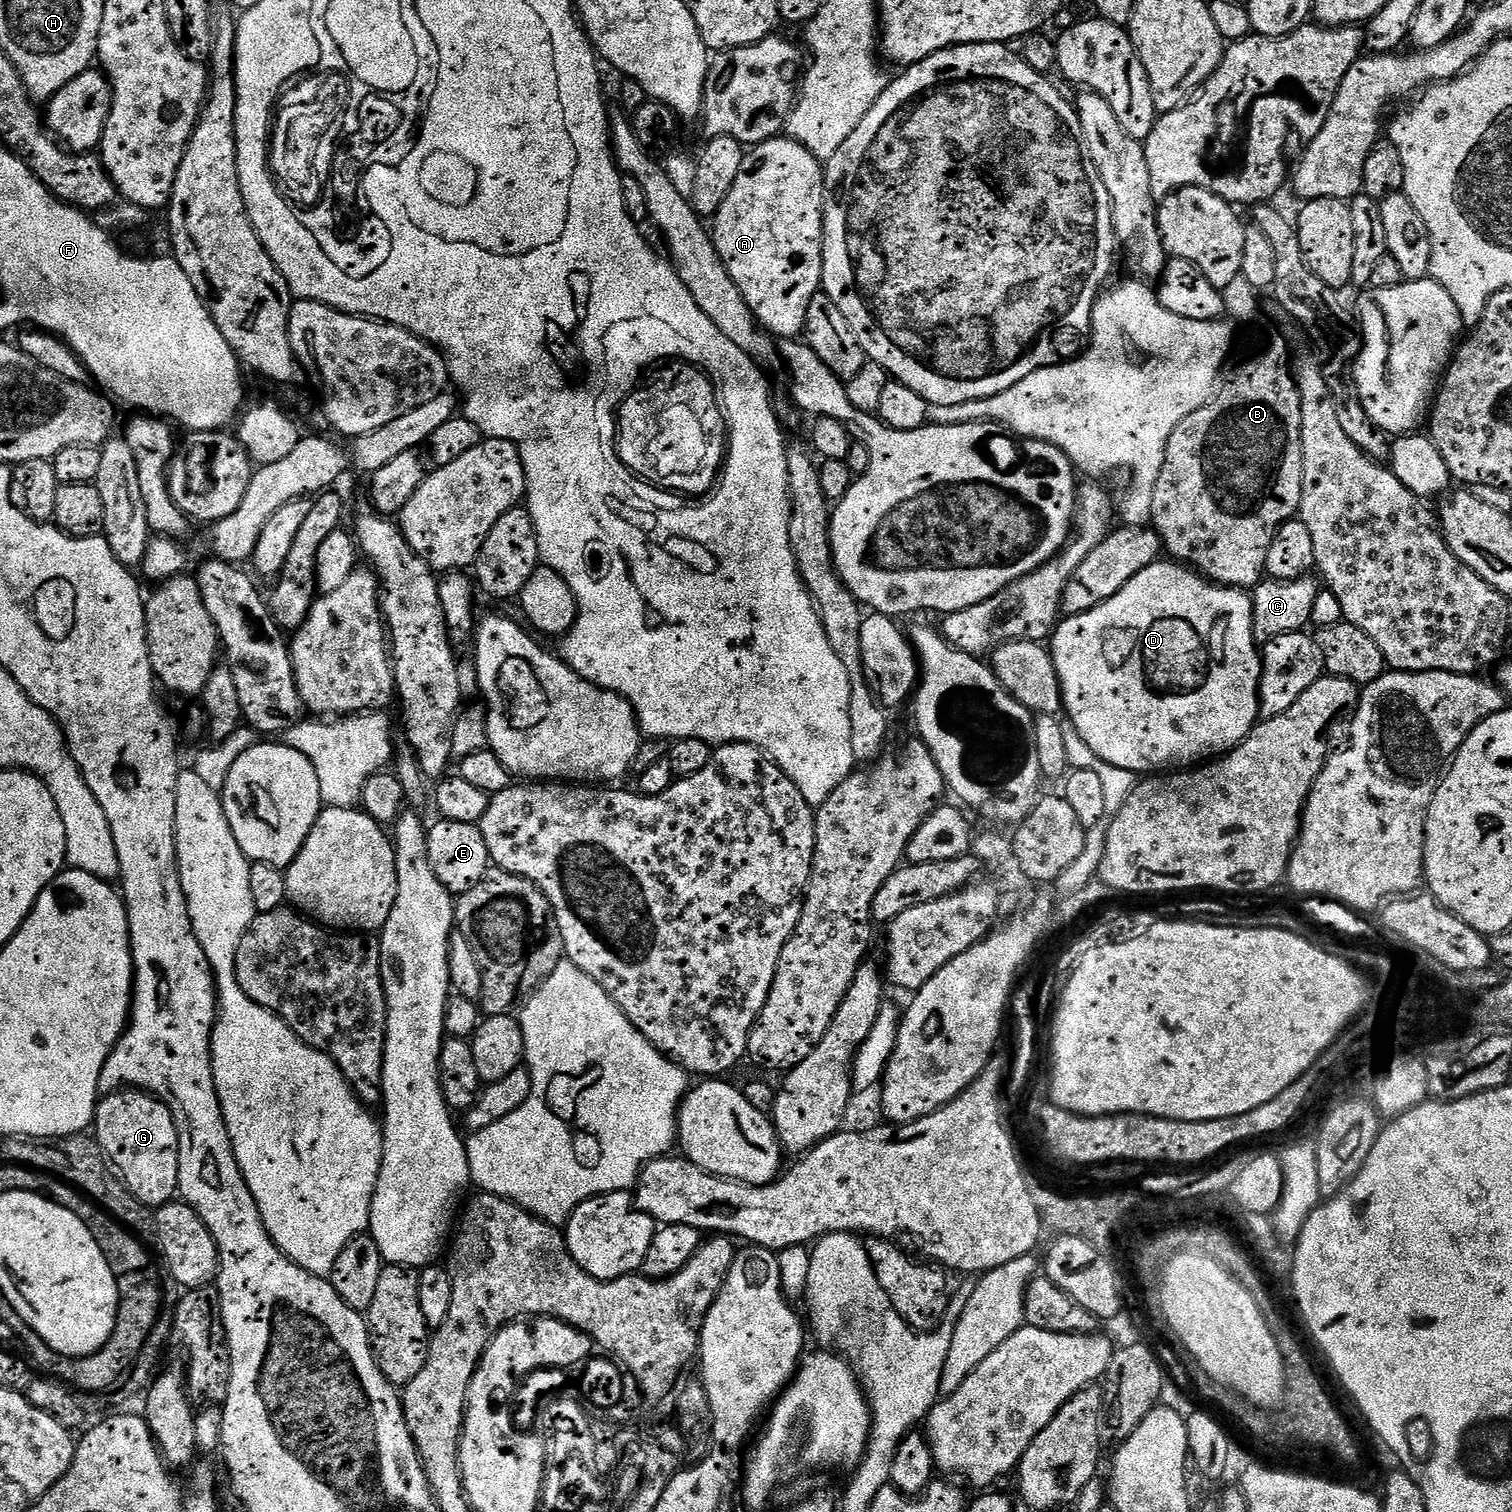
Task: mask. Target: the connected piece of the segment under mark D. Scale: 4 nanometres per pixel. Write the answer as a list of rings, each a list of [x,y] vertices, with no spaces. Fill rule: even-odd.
[[[1179,562],[1164,563],[1151,564],[1146,566],[1146,570],[1142,570],[1142,574],[1134,574],[1134,578],[1130,578],[1130,582],[1126,582],[1126,586],[1122,586],[1122,590],[1114,594],[1114,598],[1094,606],[1094,610],[1061,619],[1050,637],[1052,661],[1058,670],[1060,689],[1064,695],[1063,711],[1068,712],[1067,723],[1076,727],[1078,734],[1082,734],[1086,746],[1090,746],[1090,750],[1094,750],[1098,758],[1110,762],[1110,766],[1122,766],[1122,770],[1130,770],[1137,774],[1160,774],[1169,766],[1196,766],[1209,758],[1219,758],[1232,748],[1237,748],[1261,719],[1262,652],[1252,625],[1251,595],[1243,588],[1225,588],[1213,584],[1212,581],[1205,580],[1199,572]]]

